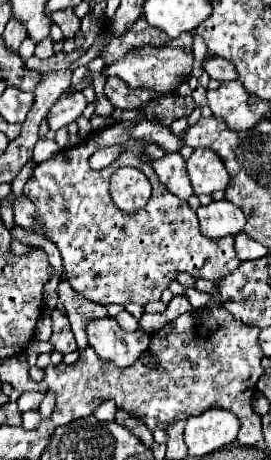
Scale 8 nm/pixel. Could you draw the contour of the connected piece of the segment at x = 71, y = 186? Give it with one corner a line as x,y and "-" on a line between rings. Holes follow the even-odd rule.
120,121
100,133
94,133
92,137
88,137
88,141
78,143
70,149
60,151
56,157
38,163
34,169
34,175
28,179
28,183
24,185
24,195
38,207
38,219
44,223
48,237
52,239
52,243
58,245
62,261
64,261
64,271
66,271
66,281
72,285
74,291
78,291
80,295
84,295
86,299
94,301
94,303
148,303
148,301
156,301
160,299
162,291
170,285
172,279
176,279
176,271
186,271
192,277
202,277
202,279
210,279
210,281
218,281
222,277
226,277
228,273
236,271
240,265
240,259
234,253
234,237
222,237
222,239
208,239
200,233
200,225
198,225
198,217
196,213
188,207
186,201
180,201
178,197
174,197
156,177
154,169
152,169
152,161
160,159
164,155
164,151
152,143
144,143
144,141
134,141
126,129
130,125
134,125
136,121
-
114,143
122,143
124,145
124,153
112,161
108,167
100,169
100,171
92,171
88,165
88,157
104,147
104,145
114,145
-
118,167
136,167
140,169
150,185
152,185
152,197
146,203
146,207
142,207
136,213
122,213
118,207
114,207
114,203
108,199
108,181
110,175
118,169

